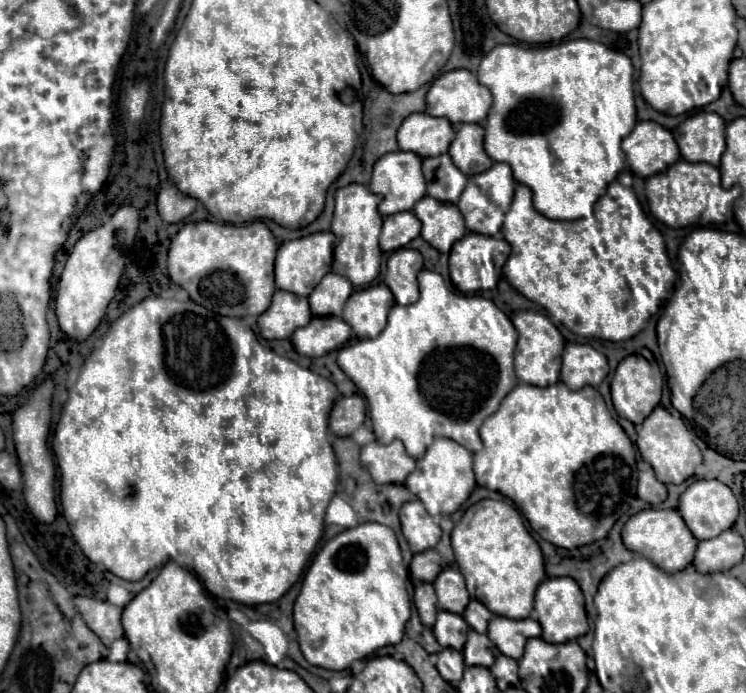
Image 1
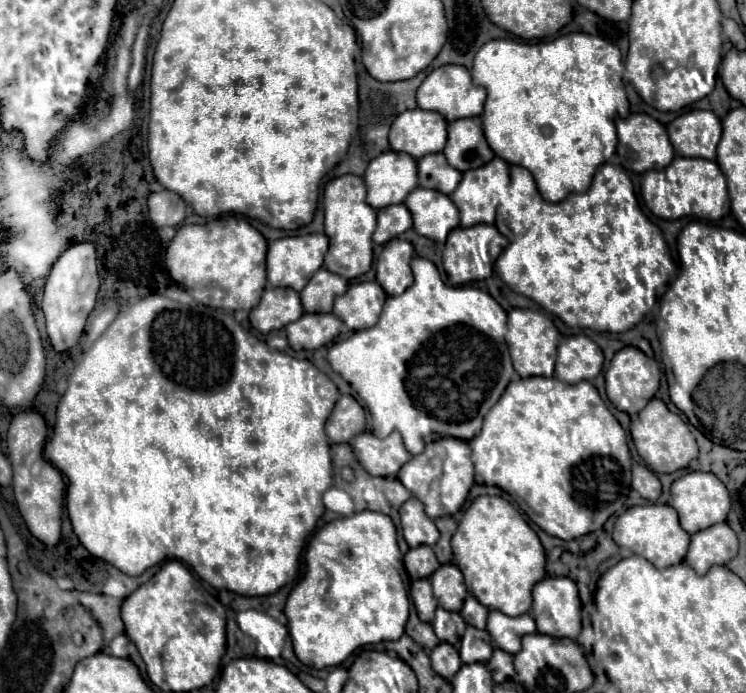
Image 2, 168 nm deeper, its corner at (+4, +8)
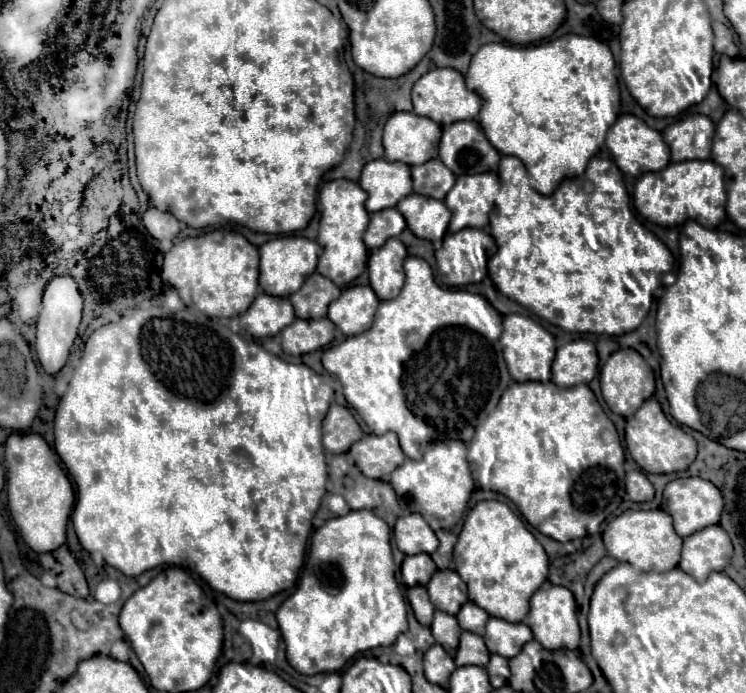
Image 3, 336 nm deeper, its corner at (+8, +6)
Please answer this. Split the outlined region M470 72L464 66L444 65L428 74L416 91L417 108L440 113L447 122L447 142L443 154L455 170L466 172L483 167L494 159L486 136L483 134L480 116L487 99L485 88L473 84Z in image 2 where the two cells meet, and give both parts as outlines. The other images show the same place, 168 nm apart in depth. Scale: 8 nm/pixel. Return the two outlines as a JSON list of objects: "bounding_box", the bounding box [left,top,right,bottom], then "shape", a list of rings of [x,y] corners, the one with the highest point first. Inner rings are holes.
[{"bounding_box":[416,65,487,122],"shape":[[[444,65],[428,74],[416,91],[417,108],[440,113],[447,122],[469,117],[480,117],[487,99],[485,88],[473,84],[470,72],[464,66]]]},{"bounding_box":[443,117,494,172],"shape":[[[469,117],[449,122],[447,142],[443,154],[455,170],[466,172],[483,167],[494,159],[480,117]]]}]

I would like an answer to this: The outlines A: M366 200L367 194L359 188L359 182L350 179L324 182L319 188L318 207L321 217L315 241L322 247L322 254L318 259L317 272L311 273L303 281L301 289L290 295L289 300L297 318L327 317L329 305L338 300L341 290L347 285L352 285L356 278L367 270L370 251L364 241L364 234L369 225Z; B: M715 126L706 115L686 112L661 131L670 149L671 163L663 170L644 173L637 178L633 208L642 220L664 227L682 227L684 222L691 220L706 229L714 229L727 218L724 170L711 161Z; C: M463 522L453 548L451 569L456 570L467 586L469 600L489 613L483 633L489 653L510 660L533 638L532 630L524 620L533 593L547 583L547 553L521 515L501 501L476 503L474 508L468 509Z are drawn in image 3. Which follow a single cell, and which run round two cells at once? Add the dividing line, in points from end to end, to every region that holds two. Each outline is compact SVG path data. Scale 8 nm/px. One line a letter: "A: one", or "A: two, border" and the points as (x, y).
A: two, border (317, 272), (329, 278), (341, 289)
B: two, border (710, 160), (688, 159), (671, 162)
C: two, border (489, 616), (497, 616), (509, 621), (523, 621)

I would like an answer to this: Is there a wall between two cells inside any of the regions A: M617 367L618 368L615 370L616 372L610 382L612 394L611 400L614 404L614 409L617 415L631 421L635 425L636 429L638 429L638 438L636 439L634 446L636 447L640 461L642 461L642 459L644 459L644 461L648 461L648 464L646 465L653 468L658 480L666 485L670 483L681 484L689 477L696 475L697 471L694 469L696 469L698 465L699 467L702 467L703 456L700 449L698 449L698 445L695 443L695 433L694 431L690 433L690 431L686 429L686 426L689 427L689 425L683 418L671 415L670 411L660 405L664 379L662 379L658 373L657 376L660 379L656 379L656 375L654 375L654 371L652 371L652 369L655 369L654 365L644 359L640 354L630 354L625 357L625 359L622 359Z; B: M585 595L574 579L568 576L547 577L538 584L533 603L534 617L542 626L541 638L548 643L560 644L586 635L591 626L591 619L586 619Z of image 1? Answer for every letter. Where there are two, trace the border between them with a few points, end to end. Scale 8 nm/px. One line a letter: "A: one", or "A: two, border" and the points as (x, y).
A: two, border (659, 404), (643, 419), (638, 428)
B: one

